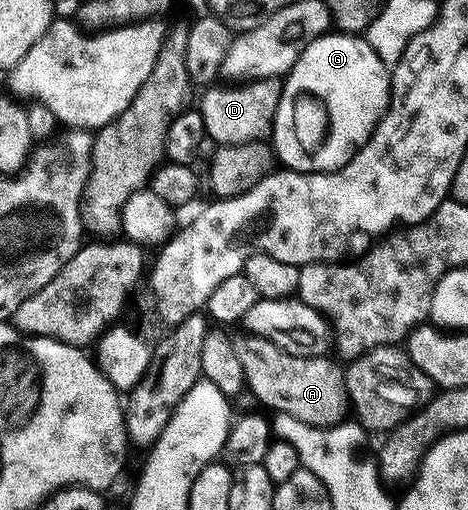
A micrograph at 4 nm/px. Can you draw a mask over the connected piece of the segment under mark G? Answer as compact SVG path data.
M330 32L324 34L322 38L317 38L299 56L299 60L289 69L289 73L284 75L283 85L281 87L281 99L279 108L275 112L273 121L273 133L271 135L271 145L276 158L284 169L297 170L300 174L331 174L334 170L343 168L367 144L367 140L373 135L373 130L379 124L379 120L385 114L385 109L389 107L389 79L390 71L385 62L379 60L379 56L371 48L371 44L366 42L364 37L355 34L346 34L344 32Z

